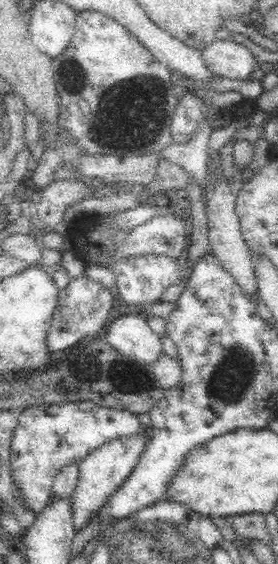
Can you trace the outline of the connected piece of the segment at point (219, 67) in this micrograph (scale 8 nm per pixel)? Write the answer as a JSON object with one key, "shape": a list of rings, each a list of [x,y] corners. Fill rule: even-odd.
{"shape":[[[230,37],[215,40],[203,48],[203,59],[208,68],[222,78],[245,79],[260,67],[260,62],[248,47],[235,43]]]}

